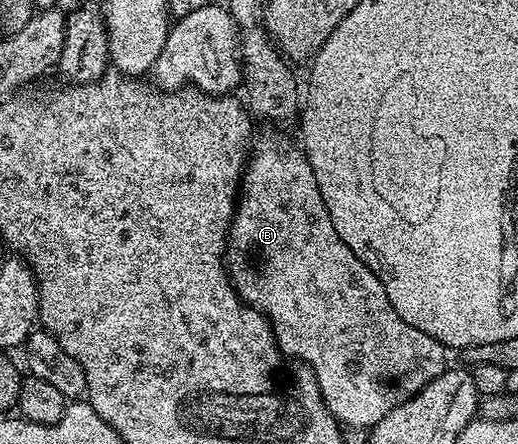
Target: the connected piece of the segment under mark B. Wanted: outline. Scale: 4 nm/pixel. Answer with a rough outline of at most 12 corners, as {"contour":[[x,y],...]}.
{"contour":[[252,139],[223,261],[342,427],[447,369],[339,240],[302,147]]}

